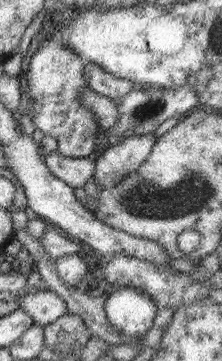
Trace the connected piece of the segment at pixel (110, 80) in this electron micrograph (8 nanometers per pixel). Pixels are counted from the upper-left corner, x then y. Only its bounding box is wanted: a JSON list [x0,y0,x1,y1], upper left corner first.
[83,62,138,100]

